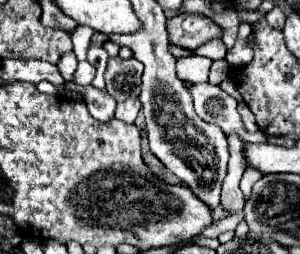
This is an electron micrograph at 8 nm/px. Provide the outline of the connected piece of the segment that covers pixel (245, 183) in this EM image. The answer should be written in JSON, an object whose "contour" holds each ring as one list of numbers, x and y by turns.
{"contour":[[247,168,245,170,245,174,243,174,240,181,240,189,245,196,245,200,249,198,249,194,251,194,251,188,253,188,253,184,259,180,259,178,263,178,257,170,253,170,253,168]]}

